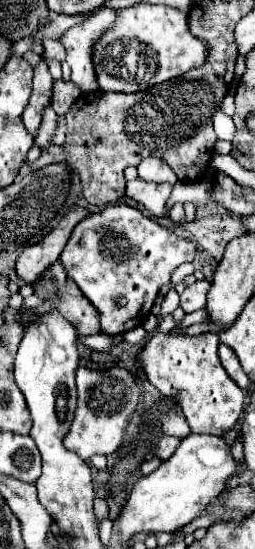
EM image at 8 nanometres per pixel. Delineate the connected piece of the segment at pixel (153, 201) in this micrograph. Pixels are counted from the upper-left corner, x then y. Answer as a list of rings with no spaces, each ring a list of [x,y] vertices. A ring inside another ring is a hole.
[[[140,178],[126,184],[126,196],[134,198],[138,204],[148,208],[148,212],[154,216],[162,216],[170,192],[172,192],[172,186],[154,184],[154,182],[146,182]]]

